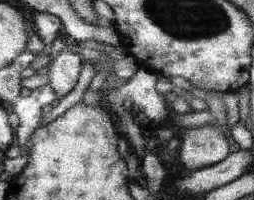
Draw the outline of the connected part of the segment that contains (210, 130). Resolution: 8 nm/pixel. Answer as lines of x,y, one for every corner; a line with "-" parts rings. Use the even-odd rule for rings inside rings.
213,126
183,129
179,136
179,161
192,170
221,162
231,152
227,138

